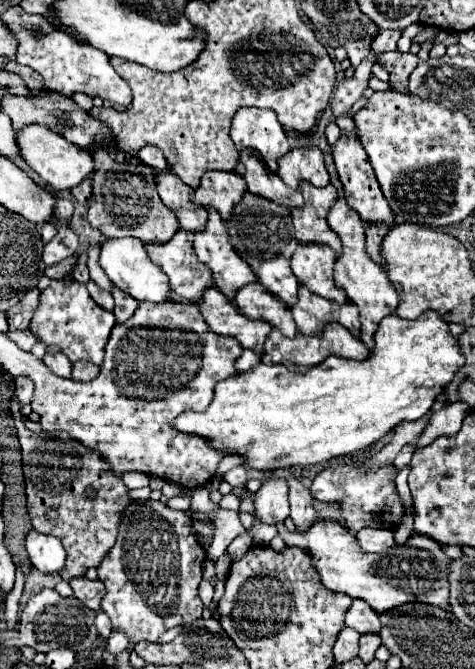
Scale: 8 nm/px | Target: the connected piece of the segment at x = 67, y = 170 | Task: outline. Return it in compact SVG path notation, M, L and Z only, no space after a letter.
M26 126L20 128L16 132L16 140L18 140L18 148L20 148L20 156L24 158L24 162L36 170L42 180L46 184L50 184L54 190L70 190L76 184L80 184L84 178L88 178L88 174L94 168L94 160L92 154L88 150L82 150L74 144L70 144L68 140L64 140L62 136L58 136L56 132L48 130L46 126Z

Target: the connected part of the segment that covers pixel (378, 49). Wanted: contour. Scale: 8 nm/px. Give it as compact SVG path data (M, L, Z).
M382 30L382 32L378 32L378 36L372 42L374 54L382 54L382 52L396 50L396 42L398 42L400 36L402 36L400 30Z

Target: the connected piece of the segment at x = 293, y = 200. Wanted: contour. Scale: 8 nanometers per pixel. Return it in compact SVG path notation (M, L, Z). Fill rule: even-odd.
M244 150L240 154L240 162L238 162L236 170L246 180L248 192L252 192L256 196L266 196L266 200L274 200L276 204L282 204L284 208L290 208L290 210L302 208L302 204L304 204L302 192L288 188L280 180L280 176L268 172L266 166L262 164L262 160L258 156L254 156L252 152Z

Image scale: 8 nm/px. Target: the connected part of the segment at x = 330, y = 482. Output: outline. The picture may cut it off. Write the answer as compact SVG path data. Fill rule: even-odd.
M360 464L350 466L326 466L322 472L318 472L312 480L310 492L316 500L326 502L326 504L334 504L338 502L342 506L342 524L350 530L350 532L358 532L366 526L370 528L398 528L404 520L404 516L408 514L394 478L400 470L394 464L388 466L380 466L376 470L366 470Z

